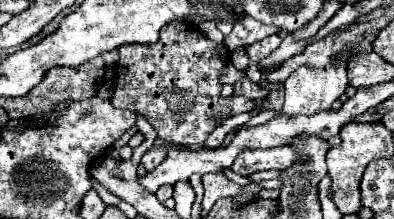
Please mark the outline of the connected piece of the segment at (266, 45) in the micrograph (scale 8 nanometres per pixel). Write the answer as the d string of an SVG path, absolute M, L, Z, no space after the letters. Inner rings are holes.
M270 36L270 38L266 38L266 40L262 40L262 42L256 42L256 44L252 44L252 46L248 46L246 48L246 54L248 54L248 58L250 60L254 60L254 62L260 62L262 58L266 58L272 50L276 50L278 46L280 46L280 38L278 36Z

